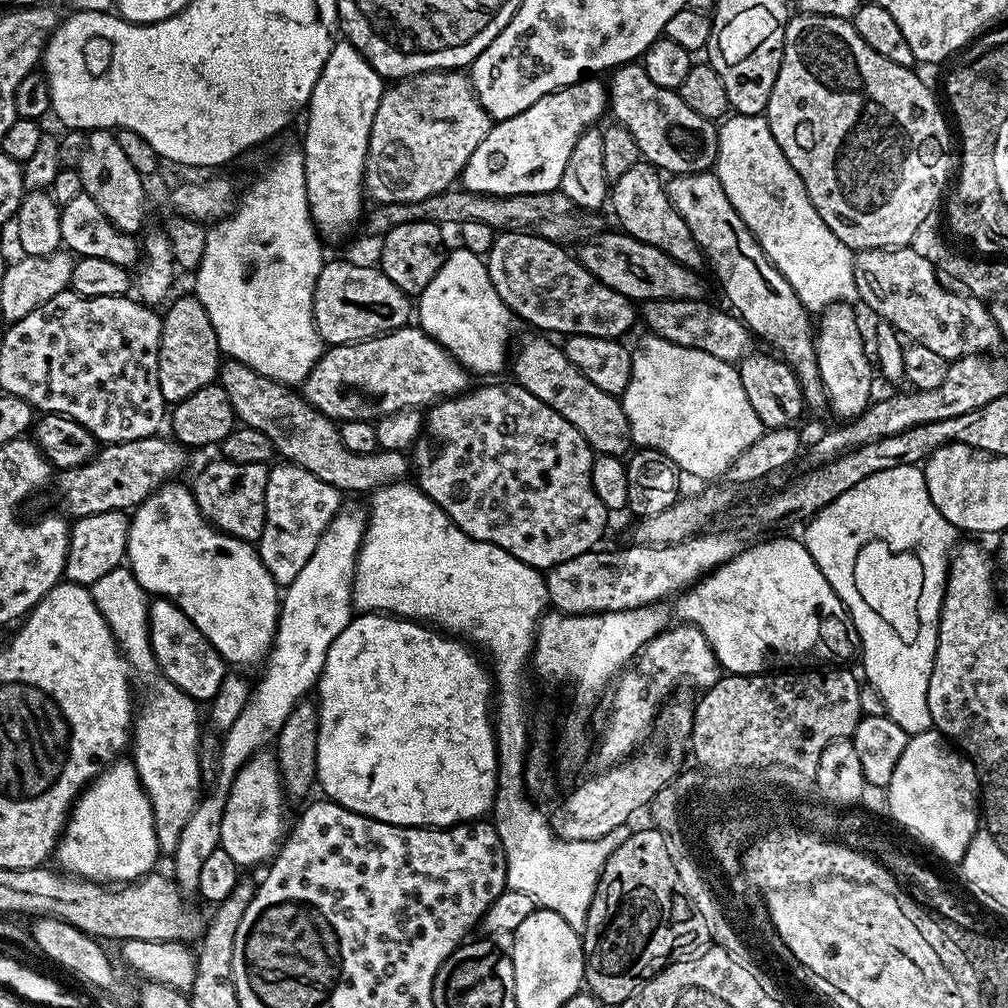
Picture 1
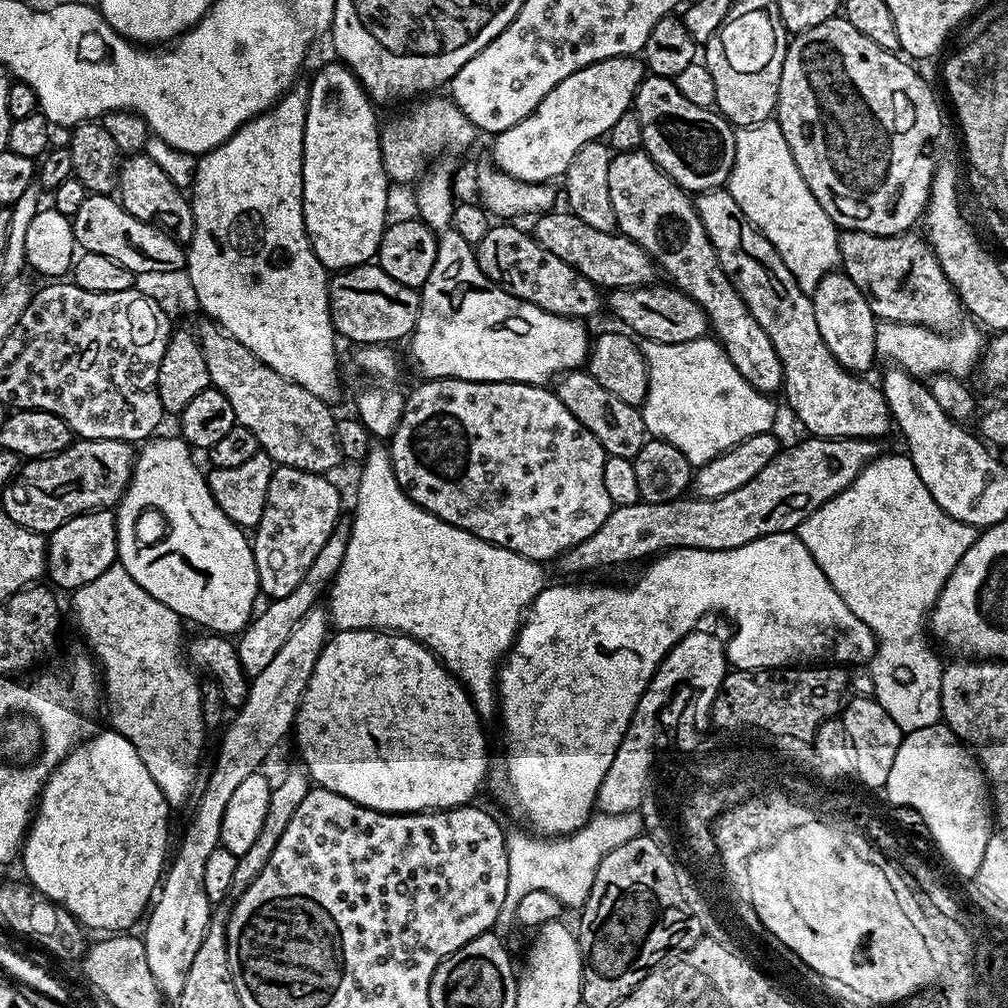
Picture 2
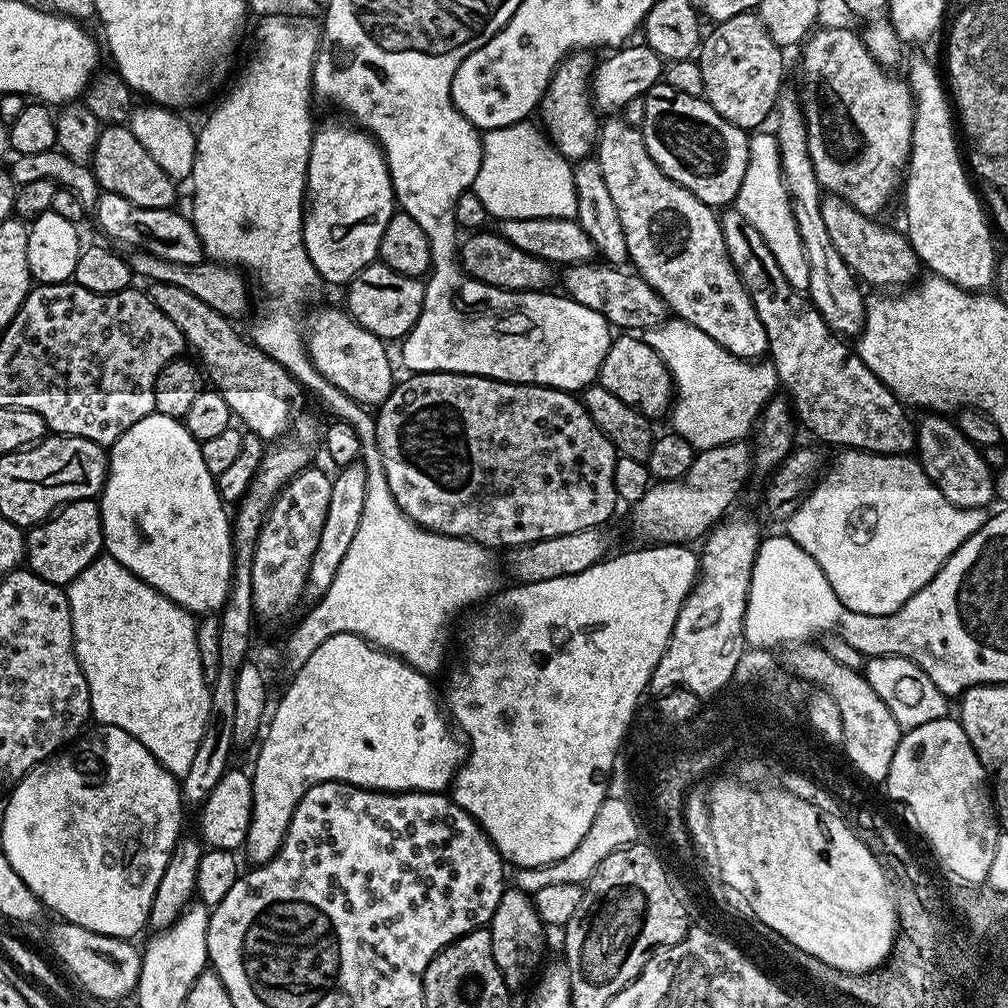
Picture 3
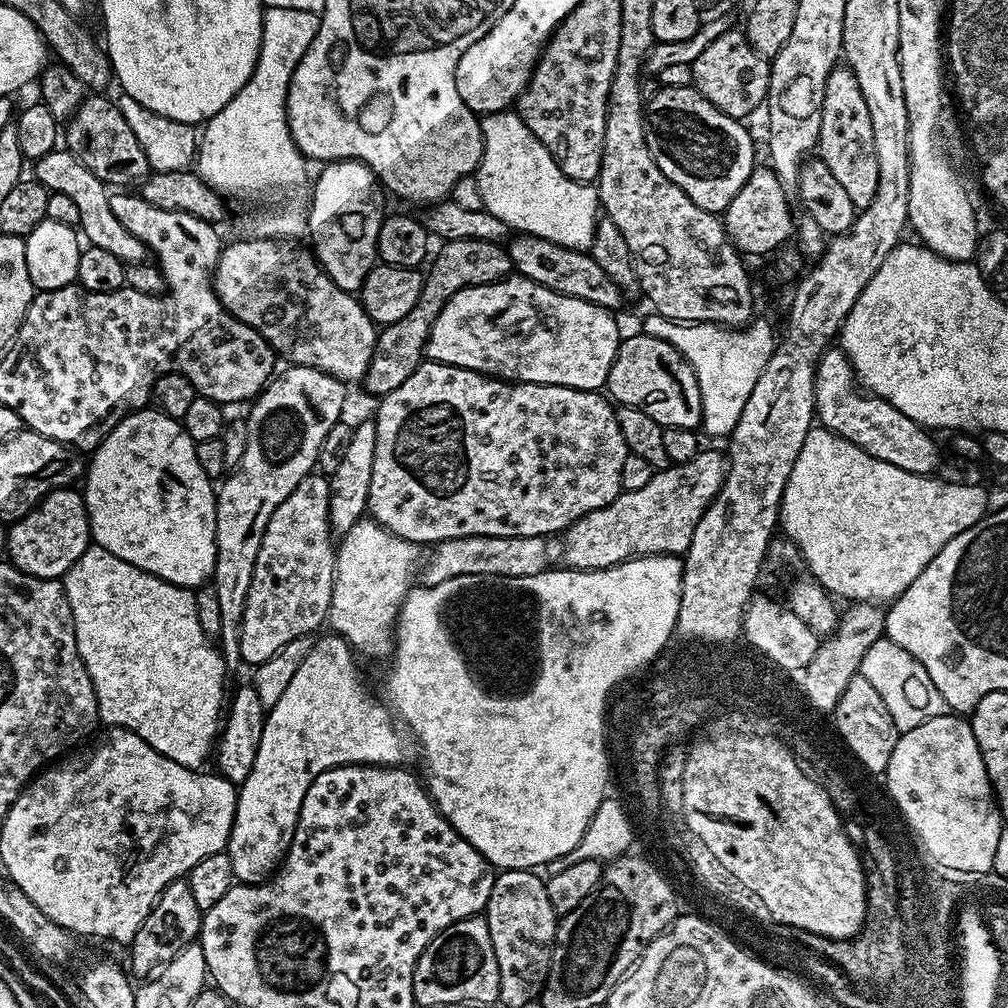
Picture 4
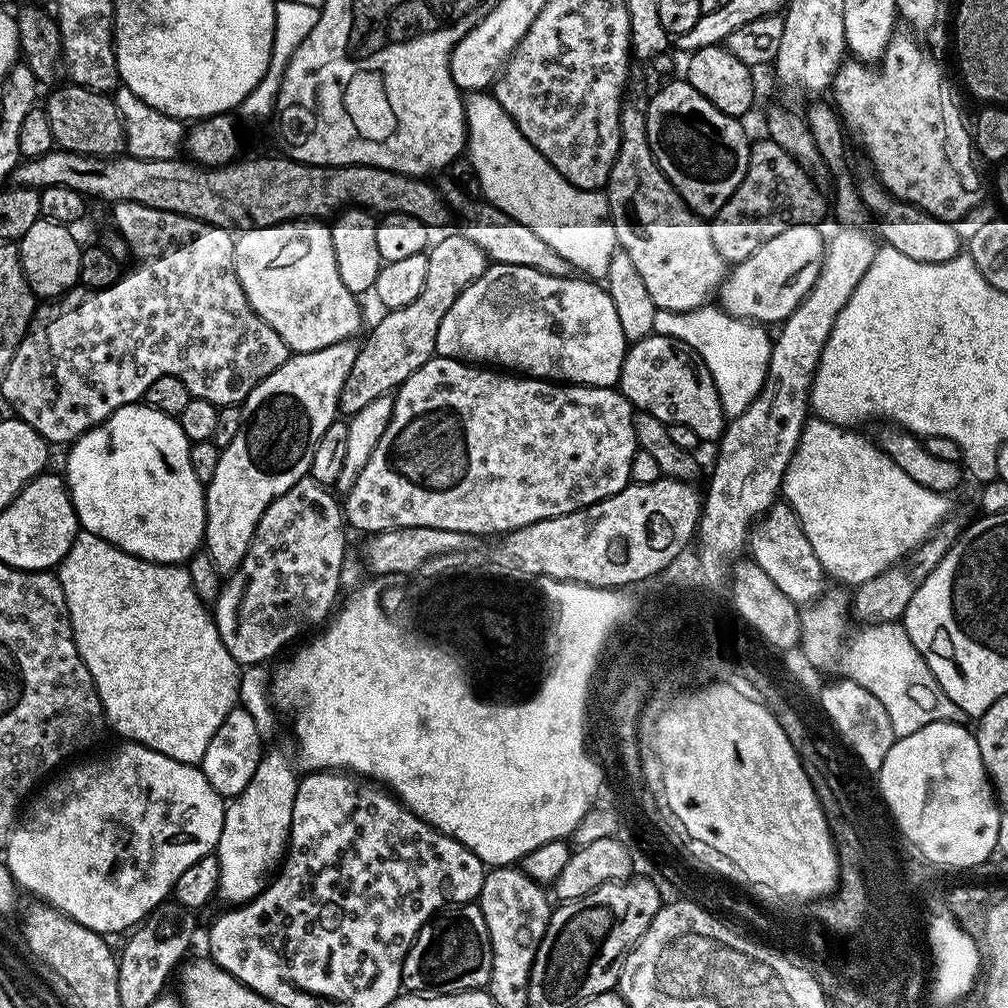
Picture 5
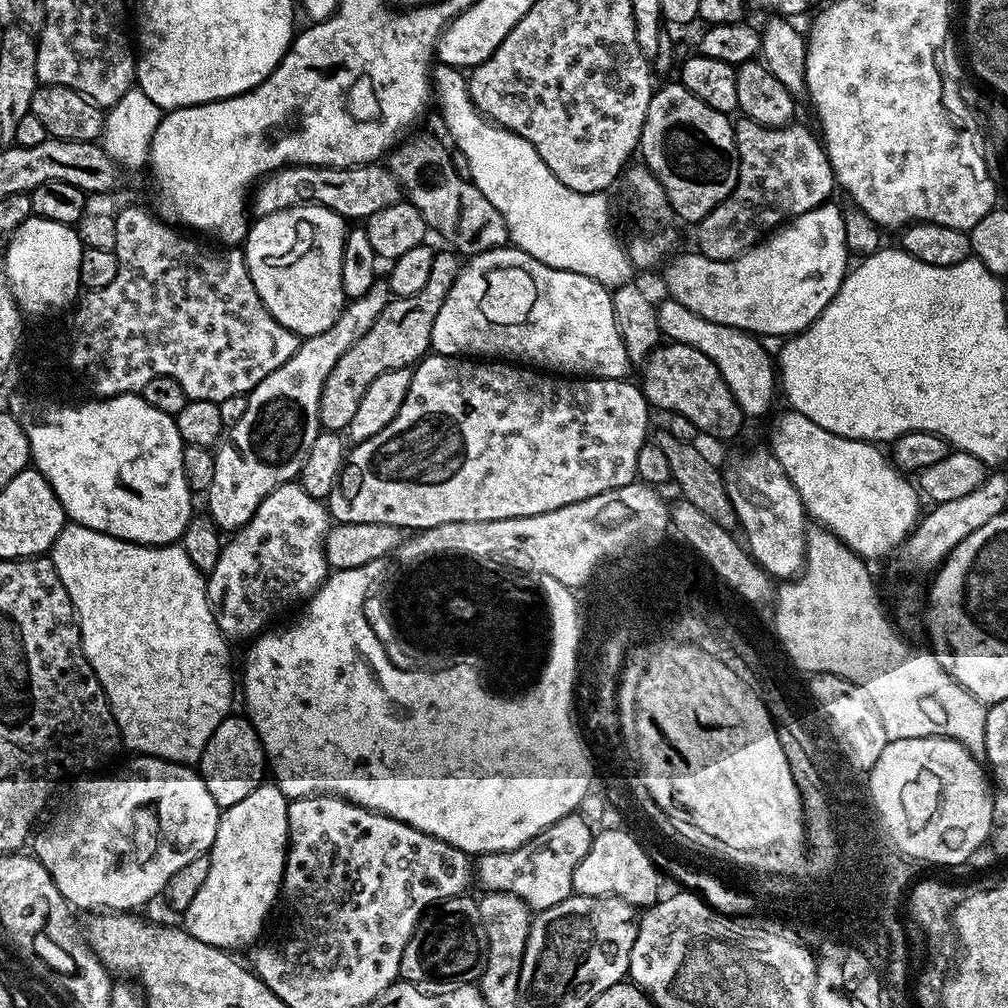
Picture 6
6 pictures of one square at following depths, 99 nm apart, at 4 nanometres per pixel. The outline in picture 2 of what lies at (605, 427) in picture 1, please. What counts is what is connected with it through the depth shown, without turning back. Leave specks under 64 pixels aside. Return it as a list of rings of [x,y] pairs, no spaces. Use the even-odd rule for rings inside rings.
[[[586,370],[565,372],[555,381],[554,391],[556,397],[582,422],[582,426],[598,438],[608,456],[617,456],[633,461],[642,450],[644,441],[648,436],[648,428],[644,424],[643,411],[637,405],[622,402],[622,398],[614,398],[610,390],[604,389]]]

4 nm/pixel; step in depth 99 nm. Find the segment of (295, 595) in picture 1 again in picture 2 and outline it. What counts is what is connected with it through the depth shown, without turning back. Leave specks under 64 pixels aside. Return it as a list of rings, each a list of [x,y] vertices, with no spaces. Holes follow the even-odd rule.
[[[320,606],[310,609],[298,626],[294,626],[282,650],[274,654],[270,666],[266,666],[262,674],[251,677],[246,702],[239,705],[237,712],[240,713],[233,718],[232,725],[220,740],[212,773],[184,828],[184,837],[176,848],[176,857],[172,864],[170,860],[163,873],[158,895],[146,916],[148,925],[142,931],[150,974],[154,974],[154,982],[158,982],[160,995],[165,1001],[176,1002],[182,994],[187,971],[194,962],[194,954],[198,954],[198,946],[202,946],[208,920],[212,917],[213,905],[206,898],[206,858],[210,858],[214,849],[221,847],[220,827],[226,814],[226,805],[230,803],[230,794],[234,794],[234,790],[238,790],[239,784],[250,778],[250,774],[261,771],[260,763],[279,746],[280,739],[287,732],[289,735],[293,731],[300,699],[310,682],[314,662],[318,662],[318,654],[329,635],[330,617],[327,611]]]

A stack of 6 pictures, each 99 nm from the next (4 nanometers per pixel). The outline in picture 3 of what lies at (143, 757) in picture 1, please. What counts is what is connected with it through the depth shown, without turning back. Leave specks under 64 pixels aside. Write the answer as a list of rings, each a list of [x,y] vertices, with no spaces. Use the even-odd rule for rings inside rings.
[[[107,554],[97,556],[96,561],[82,569],[66,591],[72,615],[72,641],[90,690],[91,719],[97,725],[109,724],[126,730],[126,734],[138,738],[154,754],[167,772],[183,778],[194,762],[198,742],[202,742],[212,697],[210,680],[204,677],[204,664],[200,661],[200,644],[196,641],[197,617],[166,599]]]

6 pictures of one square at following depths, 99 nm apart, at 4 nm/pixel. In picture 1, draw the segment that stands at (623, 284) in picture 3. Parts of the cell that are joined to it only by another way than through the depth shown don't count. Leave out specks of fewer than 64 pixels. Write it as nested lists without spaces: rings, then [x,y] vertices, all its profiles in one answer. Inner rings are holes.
[[[707,299],[646,300],[639,305],[638,316],[653,336],[661,336],[666,338],[666,342],[674,342],[678,346],[714,354],[714,358],[722,358],[722,362],[727,364],[739,365],[753,351],[752,332],[739,316],[728,310],[723,312],[718,305],[708,303]]]

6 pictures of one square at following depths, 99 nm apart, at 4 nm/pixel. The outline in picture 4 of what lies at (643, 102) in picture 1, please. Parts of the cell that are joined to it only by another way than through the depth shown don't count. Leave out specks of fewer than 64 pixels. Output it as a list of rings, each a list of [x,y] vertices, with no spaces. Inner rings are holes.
[[[661,87],[644,110],[646,146],[654,162],[702,210],[723,213],[757,163],[752,136],[735,116],[718,110],[695,87]]]

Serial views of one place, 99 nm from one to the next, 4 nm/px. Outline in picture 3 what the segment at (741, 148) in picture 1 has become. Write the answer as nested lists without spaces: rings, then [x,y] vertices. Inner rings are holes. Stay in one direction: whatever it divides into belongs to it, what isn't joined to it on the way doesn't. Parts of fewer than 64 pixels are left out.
[[[757,131],[748,141],[748,165],[746,174],[742,178],[742,186],[734,201],[734,208],[735,211],[742,214],[742,218],[746,218],[746,222],[750,222],[750,226],[754,226],[754,230],[758,230],[758,234],[762,234],[762,242],[766,242],[766,246],[770,246],[770,254],[774,254],[774,262],[778,262],[778,270],[782,270],[782,274],[786,274],[786,282],[790,282],[790,286],[797,288],[799,292],[807,293],[810,270],[802,238],[798,234],[798,222],[794,220],[792,213],[792,200],[788,197],[787,186],[784,185],[784,171],[780,165],[780,147],[775,135],[771,131],[764,131]]]

